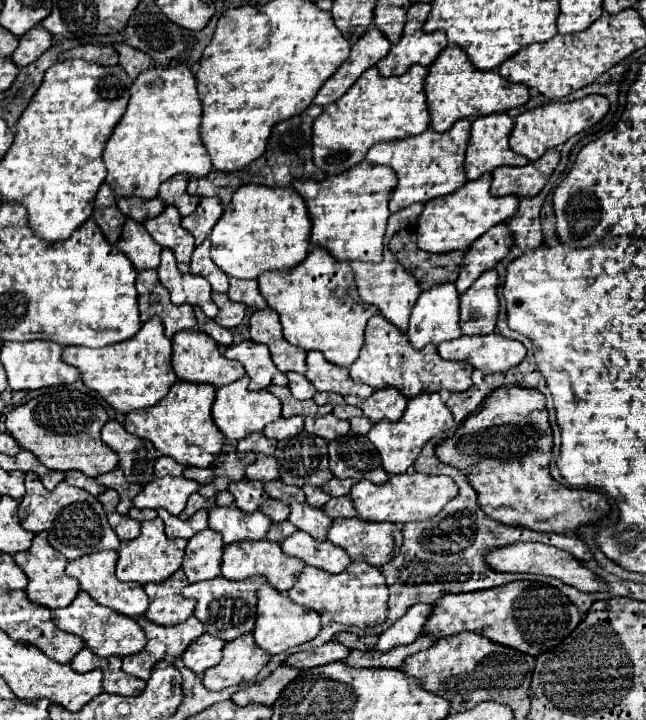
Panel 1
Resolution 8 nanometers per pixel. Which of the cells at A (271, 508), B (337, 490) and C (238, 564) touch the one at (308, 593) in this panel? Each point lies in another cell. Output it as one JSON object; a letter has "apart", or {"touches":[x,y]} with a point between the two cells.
{"A":"apart","B":"apart","C":{"touches":[296,580]}}

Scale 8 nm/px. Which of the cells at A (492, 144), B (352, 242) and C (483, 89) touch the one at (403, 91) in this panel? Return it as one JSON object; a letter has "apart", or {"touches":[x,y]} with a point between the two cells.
{"A":"apart","B":{"touches":[346,169]},"C":{"touches":[425,97]}}

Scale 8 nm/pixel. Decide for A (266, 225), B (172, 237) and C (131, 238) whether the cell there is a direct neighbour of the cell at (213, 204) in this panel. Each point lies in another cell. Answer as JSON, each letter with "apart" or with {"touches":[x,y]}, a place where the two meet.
{"A":{"touches":[216,222]},"B":{"touches":[188,231]},"C":"apart"}

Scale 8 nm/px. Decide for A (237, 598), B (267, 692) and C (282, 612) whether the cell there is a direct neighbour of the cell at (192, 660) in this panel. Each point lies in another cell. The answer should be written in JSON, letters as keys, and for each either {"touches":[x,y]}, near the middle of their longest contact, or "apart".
{"A":{"touches":[216,637]},"B":"apart","C":"apart"}

